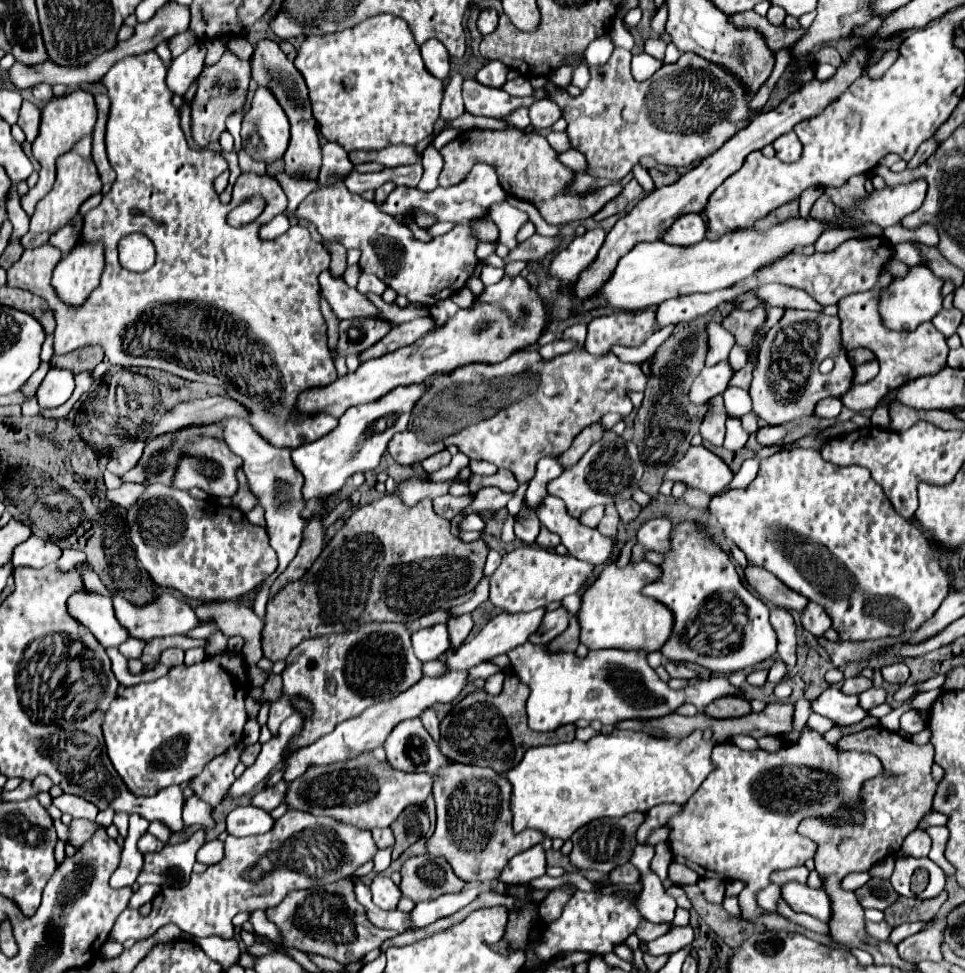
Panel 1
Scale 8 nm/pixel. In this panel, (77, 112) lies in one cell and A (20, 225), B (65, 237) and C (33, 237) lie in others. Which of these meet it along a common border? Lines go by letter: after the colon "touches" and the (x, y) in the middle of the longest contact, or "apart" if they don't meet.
A: touches (25, 212)
B: apart
C: touches (55, 172)

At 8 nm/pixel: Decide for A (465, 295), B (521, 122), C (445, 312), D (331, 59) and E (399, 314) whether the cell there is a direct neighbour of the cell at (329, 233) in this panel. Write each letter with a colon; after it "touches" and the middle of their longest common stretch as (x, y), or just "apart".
A: touches (456, 291)
B: apart
C: touches (439, 301)
D: touches (330, 141)
E: touches (420, 304)

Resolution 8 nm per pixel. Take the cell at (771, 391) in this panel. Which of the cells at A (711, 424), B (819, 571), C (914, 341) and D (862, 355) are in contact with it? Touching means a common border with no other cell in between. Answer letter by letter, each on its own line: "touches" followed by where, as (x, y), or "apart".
A: apart
B: apart
C: touches (840, 335)
D: touches (849, 360)

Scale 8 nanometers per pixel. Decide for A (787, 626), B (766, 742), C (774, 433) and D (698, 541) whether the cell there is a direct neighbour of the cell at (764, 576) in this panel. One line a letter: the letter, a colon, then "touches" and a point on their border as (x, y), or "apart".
A: touches (782, 608)
B: apart
C: apart
D: touches (753, 590)

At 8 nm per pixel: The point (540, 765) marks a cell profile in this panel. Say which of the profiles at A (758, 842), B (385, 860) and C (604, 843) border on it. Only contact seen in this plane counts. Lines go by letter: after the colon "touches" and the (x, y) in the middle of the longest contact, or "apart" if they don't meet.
A: touches (707, 776)
B: apart
C: touches (606, 817)

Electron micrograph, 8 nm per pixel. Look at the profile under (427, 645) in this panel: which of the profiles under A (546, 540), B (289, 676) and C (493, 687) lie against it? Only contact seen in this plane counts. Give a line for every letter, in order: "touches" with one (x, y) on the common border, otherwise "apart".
A: apart
B: touches (413, 650)
C: apart

